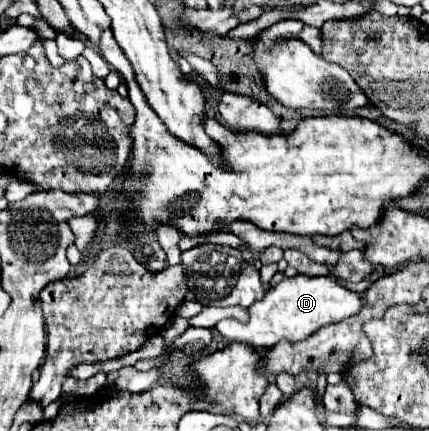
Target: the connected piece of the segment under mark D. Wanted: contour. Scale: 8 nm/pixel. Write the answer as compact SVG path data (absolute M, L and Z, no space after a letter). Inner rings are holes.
M297 274L293 278L285 278L275 288L271 288L263 300L251 304L247 308L249 312L247 322L227 318L223 322L217 322L215 330L229 342L245 342L255 348L269 348L277 344L281 338L287 338L289 342L305 340L315 330L327 324L341 322L359 310L361 310L361 296L351 290L345 290L337 280L329 276L307 278L307 276Z

